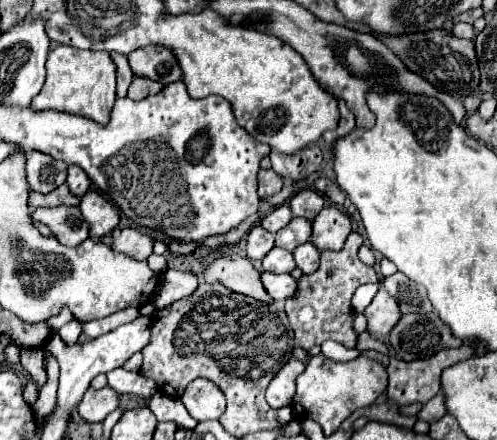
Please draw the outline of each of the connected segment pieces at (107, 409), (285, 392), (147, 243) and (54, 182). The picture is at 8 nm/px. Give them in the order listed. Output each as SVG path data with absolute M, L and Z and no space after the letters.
M89 386L82 404L78 406L78 414L86 422L102 422L116 408L118 408L118 394L112 388L105 386L100 390L94 390Z
M292 358L278 374L276 378L270 382L268 390L266 390L266 400L272 408L282 408L288 406L294 398L294 382L296 378L304 372L304 364L296 358Z
M124 228L112 242L114 252L128 254L134 260L146 260L152 254L152 246L154 240L134 228Z
M30 152L26 160L28 184L34 192L48 194L66 180L66 162L54 160L44 152Z

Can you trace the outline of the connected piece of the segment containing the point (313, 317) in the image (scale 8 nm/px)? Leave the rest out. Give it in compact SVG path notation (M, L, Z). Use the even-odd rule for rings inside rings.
M352 232L346 238L346 244L340 252L324 250L320 258L320 268L314 274L302 276L298 280L298 292L294 298L286 300L286 314L290 320L290 328L294 330L296 346L312 348L322 344L324 340L334 340L344 344L346 348L356 346L356 334L352 330L352 304L350 298L360 284L378 282L378 274L372 266L360 262L358 248L362 244L362 236Z

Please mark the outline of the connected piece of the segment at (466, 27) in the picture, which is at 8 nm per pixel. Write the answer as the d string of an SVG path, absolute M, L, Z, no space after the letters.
M456 22L456 24L454 24L454 30L452 30L452 34L454 34L454 36L458 36L458 38L470 38L470 40L474 40L474 36L476 36L476 30L474 30L474 26L472 26L472 24Z

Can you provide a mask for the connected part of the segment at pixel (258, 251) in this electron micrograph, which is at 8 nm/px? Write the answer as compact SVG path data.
M256 224L248 232L248 246L246 246L248 258L250 260L262 260L272 248L274 248L274 234L266 232L262 226Z

